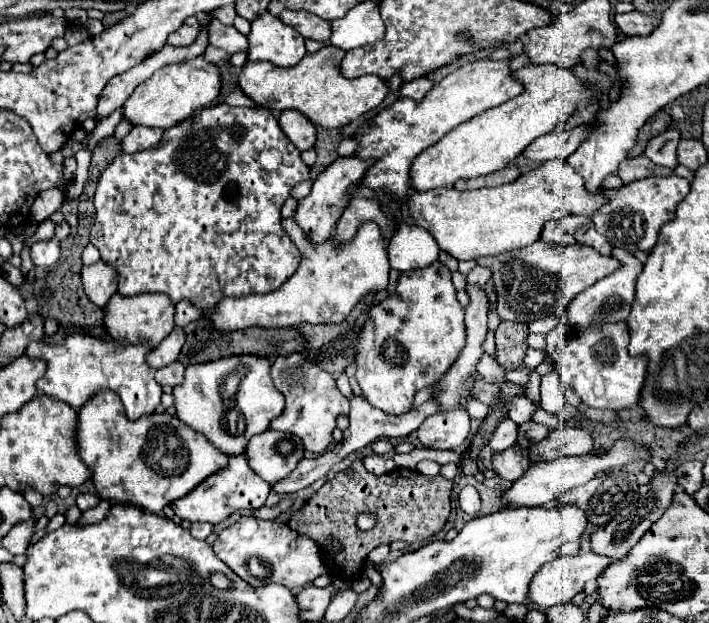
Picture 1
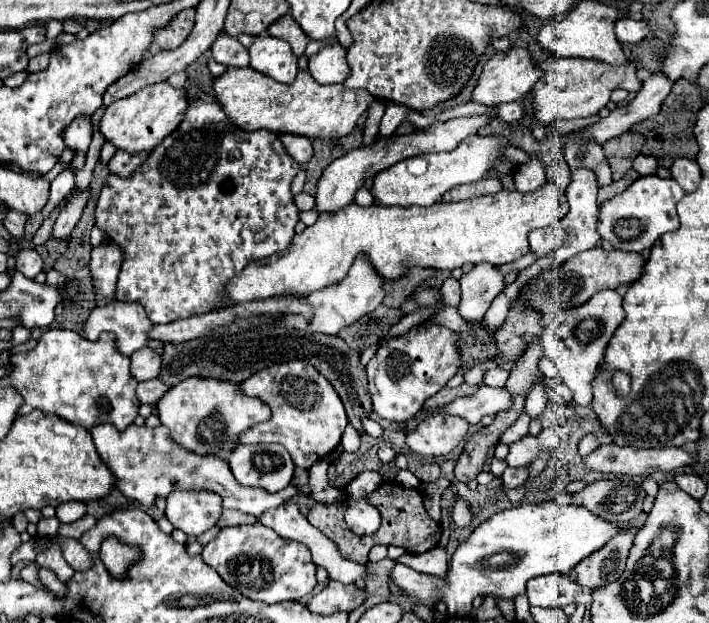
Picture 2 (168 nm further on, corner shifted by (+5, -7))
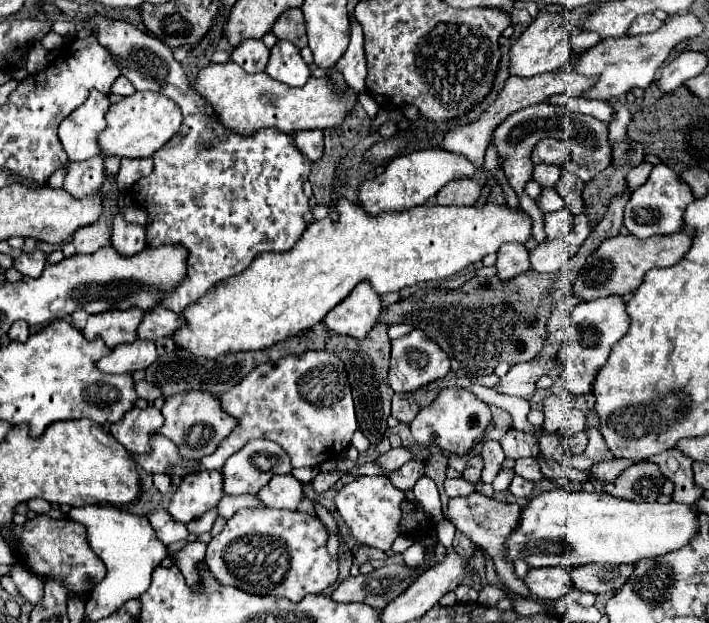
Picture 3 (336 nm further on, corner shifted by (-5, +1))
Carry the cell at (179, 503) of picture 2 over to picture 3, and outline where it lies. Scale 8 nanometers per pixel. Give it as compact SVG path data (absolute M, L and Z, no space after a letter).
M198 471L182 479L168 505L168 513L180 523L188 523L214 509L222 495L222 473Z

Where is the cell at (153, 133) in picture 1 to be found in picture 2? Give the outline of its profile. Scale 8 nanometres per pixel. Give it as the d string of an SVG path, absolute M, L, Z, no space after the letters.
M116 151L116 155L110 159L108 163L108 169L110 173L114 175L120 175L120 177L130 177L134 173L134 169L144 163L148 155L128 155L128 151Z

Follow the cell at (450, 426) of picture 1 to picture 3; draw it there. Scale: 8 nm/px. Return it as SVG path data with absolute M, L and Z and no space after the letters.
M446 387L438 393L434 403L430 403L428 407L422 407L422 411L418 411L418 415L414 417L410 427L412 427L412 437L418 443L434 445L434 447L440 447L442 451L448 451L454 455L466 455L466 453L470 453L474 443L482 439L484 429L488 427L490 419L492 419L490 407L482 399L478 399L470 389Z

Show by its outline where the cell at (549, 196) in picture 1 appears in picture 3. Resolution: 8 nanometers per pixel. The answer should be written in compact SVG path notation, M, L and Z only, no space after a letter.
M342 199L338 203L338 211L340 211L340 221L338 223L332 223L330 219L322 219L322 221L316 221L312 225L306 227L302 239L298 239L298 243L294 245L294 249L290 253L262 253L258 255L258 259L254 259L254 263L240 275L232 277L232 279L224 279L222 283L214 285L202 299L198 299L198 303L190 303L190 307L186 307L186 311L180 315L184 325L174 331L174 335L170 337L174 341L174 345L178 349L184 349L184 351L190 351L192 355L198 355L198 357L204 357L204 359L218 359L220 355L226 355L226 353L238 353L238 351L258 351L258 349L264 349L264 347L272 347L274 343L280 343L282 339L288 339L290 335L296 335L298 331L304 331L306 327L312 327L320 321L324 321L326 313L330 309L334 309L338 303L342 303L342 299L346 299L352 289L366 281L372 285L372 289L378 293L378 295L384 295L384 293L392 293L392 291L400 291L404 287L410 287L410 285L416 285L420 281L434 281L434 279L444 279L444 277L450 277L458 271L462 271L464 267L468 267L470 263L478 263L482 261L488 253L496 253L500 249L502 243L508 243L508 241L514 241L514 243L526 243L530 237L532 237L532 219L522 213L522 211L512 211L510 207L506 205L484 205L484 207L432 207L432 205L420 205L420 207L414 207L410 211L402 211L402 213L380 213L376 217L368 215L362 207L358 207L356 203L350 203L348 199Z

